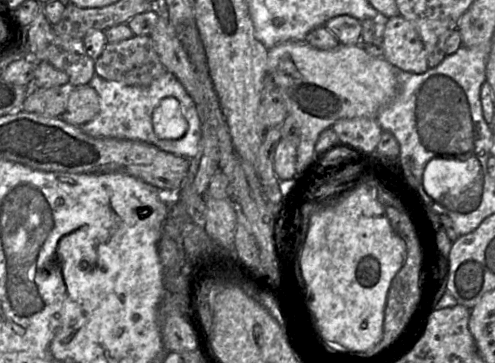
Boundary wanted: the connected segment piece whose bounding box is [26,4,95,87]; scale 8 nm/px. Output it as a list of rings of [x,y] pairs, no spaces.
[[[44,4],[39,8],[33,22],[27,28],[27,47],[37,62],[48,62],[56,69],[65,72],[69,77],[69,87],[77,87],[89,84],[94,76],[95,61],[87,54],[83,40],[64,39],[53,31],[52,25],[44,15]]]

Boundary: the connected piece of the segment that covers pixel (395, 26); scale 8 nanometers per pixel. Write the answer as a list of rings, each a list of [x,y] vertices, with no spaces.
[[[401,16],[388,18],[382,39],[384,59],[395,68],[418,75],[428,70],[424,44],[409,21]]]

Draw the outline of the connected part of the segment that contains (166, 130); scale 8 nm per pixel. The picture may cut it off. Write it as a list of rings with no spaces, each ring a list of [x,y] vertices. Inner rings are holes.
[[[174,97],[160,101],[152,114],[155,134],[161,139],[179,139],[188,130],[188,122],[182,114],[180,102]]]

